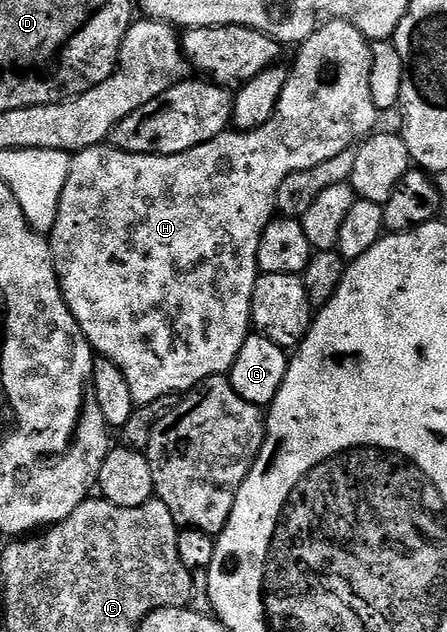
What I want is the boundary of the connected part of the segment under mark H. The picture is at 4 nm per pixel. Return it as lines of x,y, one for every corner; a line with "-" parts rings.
327,21
314,35
310,35
310,39
306,39
295,53
296,62
290,65
288,82
282,91
282,99
278,103
275,115
270,119
270,123
254,131
225,131
214,139
198,147
190,147
190,151
182,151
178,155
127,153
111,143
105,143
90,147
72,157
70,175
66,179
66,187
62,187
56,222
50,234
52,262
56,264
62,295
74,319
82,327
84,338
99,356
110,359
120,368
122,375
126,375
126,383
130,383
130,395
136,406
152,404
171,393
183,395
206,379
227,374
231,370
234,359
238,359
238,351
242,351
242,343
246,343
253,328
252,296
258,276
258,243
262,239
264,228
273,216
282,179
286,179
286,175
294,171
326,163
326,159
334,159
334,155
342,155
342,151
353,148
377,128
378,110
373,97
370,96
372,45
368,38
362,35
362,31
355,29
349,21

